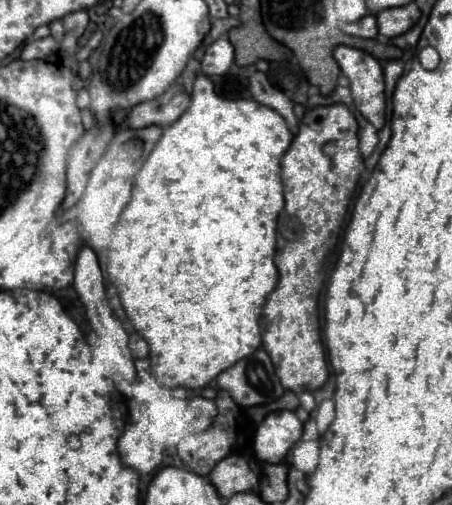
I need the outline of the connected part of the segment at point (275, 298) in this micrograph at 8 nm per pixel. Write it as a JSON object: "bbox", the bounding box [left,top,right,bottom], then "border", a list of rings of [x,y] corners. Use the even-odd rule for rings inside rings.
{"bbox":[262,104,364,392],"border":[[[344,104],[310,108],[300,120],[298,134],[282,156],[280,168],[286,198],[286,206],[278,218],[274,258],[280,280],[262,308],[262,346],[272,358],[276,376],[286,390],[312,392],[328,378],[316,308],[322,285],[326,286],[322,282],[323,262],[330,250],[330,238],[340,234],[350,194],[364,170],[354,114]]]}

